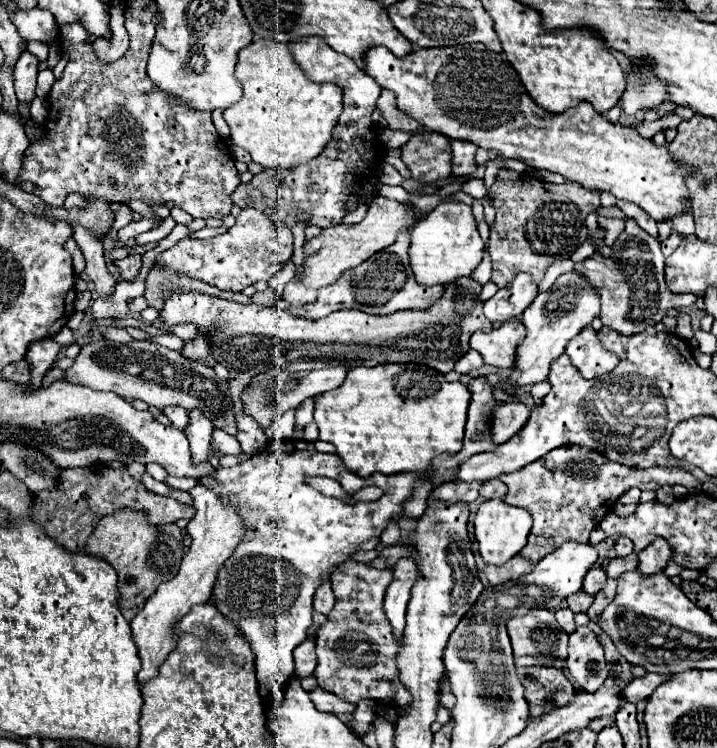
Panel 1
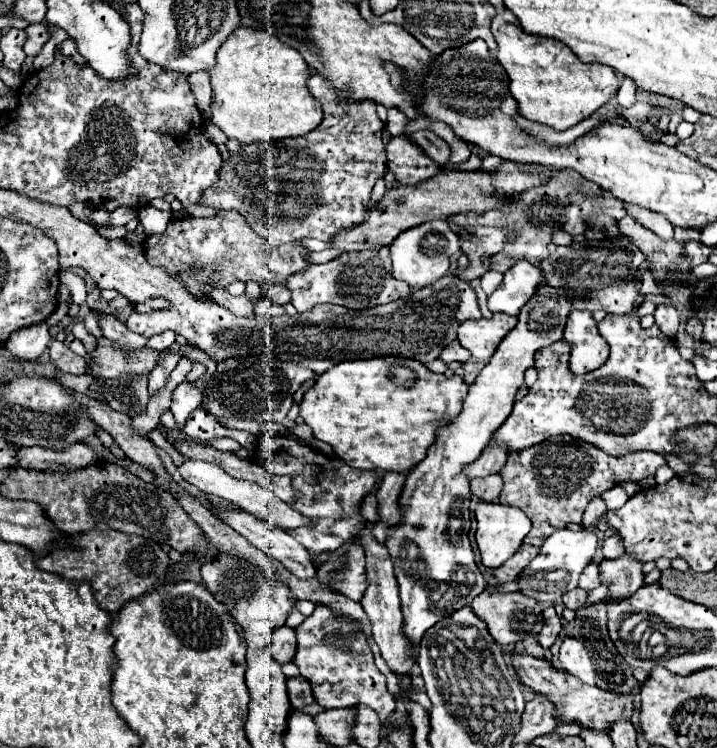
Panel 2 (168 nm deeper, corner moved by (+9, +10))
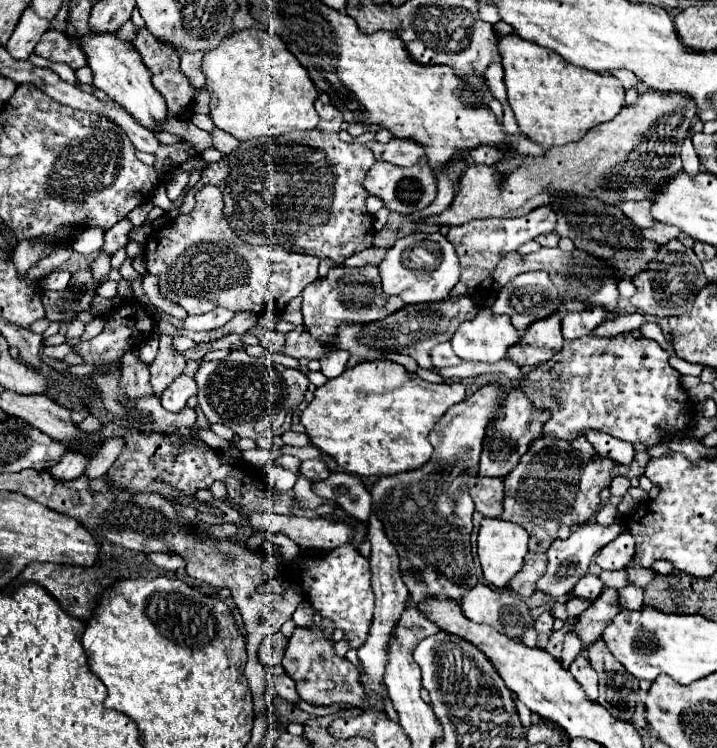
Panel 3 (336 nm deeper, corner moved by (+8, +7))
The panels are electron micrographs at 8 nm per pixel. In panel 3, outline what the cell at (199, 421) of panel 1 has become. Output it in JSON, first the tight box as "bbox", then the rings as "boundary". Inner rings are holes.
{"bbox":[159,375,197,411],"boundary":[[[179,375],[161,395],[159,395],[159,401],[161,405],[167,409],[167,411],[181,411],[185,405],[187,405],[187,399],[191,395],[197,395],[197,383],[187,377],[187,375]]]}

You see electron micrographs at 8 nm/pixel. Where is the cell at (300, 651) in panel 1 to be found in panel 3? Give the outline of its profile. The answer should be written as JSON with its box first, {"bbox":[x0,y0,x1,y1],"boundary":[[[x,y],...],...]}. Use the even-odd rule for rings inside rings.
{"bbox":[259,633,287,667],"boundary":[[[273,633],[267,639],[263,639],[263,643],[259,645],[259,659],[265,667],[273,667],[281,663],[283,651],[287,647],[287,637],[283,633]]]}

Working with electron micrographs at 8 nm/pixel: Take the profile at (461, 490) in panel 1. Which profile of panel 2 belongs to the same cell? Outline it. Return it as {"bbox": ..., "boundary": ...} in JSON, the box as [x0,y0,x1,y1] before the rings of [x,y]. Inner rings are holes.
{"bbox":[462,446,506,478],"boundary":[[[486,446],[480,454],[480,458],[476,458],[472,464],[466,464],[462,470],[468,478],[478,478],[478,476],[490,476],[496,474],[502,464],[506,462],[506,448],[500,446]]]}

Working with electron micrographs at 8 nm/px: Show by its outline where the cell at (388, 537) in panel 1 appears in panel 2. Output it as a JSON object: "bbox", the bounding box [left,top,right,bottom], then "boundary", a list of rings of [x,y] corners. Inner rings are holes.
{"bbox":[362,494,378,522],"boundary":[[[370,494],[368,498],[364,498],[362,502],[362,516],[368,520],[368,522],[378,522],[378,500],[374,494]]]}

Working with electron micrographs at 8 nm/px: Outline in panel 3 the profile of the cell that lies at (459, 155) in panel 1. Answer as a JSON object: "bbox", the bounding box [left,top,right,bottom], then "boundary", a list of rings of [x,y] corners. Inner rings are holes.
{"bbox":[381,139,425,167],"boundary":[[[391,139],[383,153],[381,153],[381,159],[391,163],[391,165],[397,165],[397,167],[411,167],[417,163],[417,159],[425,153],[425,149],[413,141],[405,141],[405,139]]]}

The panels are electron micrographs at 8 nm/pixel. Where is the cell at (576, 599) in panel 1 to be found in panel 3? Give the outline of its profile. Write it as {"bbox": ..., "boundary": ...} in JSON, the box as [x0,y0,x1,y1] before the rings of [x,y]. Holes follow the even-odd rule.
{"bbox":[567,597,591,619],"boundary":[[[571,597],[571,599],[567,601],[567,613],[569,613],[571,619],[573,619],[573,617],[579,617],[579,615],[583,613],[583,609],[587,609],[587,607],[591,607],[591,601],[587,601],[587,599]]]}

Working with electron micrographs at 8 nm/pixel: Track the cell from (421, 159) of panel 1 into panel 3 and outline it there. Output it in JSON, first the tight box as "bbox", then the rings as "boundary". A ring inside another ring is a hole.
{"bbox":[363,161,437,215],"boundary":[[[375,161],[375,165],[367,171],[363,179],[363,187],[367,189],[369,195],[381,199],[389,211],[397,211],[403,215],[411,215],[415,211],[425,209],[437,197],[437,179],[433,175],[433,169],[429,169],[429,165],[413,165],[403,169],[391,163]]]}

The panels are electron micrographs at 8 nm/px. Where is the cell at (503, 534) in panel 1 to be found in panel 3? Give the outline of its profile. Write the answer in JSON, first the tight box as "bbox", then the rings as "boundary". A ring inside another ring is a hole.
{"bbox":[477,519,529,589],"boundary":[[[503,519],[481,521],[481,529],[477,537],[477,555],[483,569],[483,577],[489,585],[497,589],[503,589],[509,585],[511,577],[515,577],[515,573],[519,573],[519,569],[523,567],[523,559],[527,555],[527,541],[529,541],[527,531],[515,523],[509,523]]]}

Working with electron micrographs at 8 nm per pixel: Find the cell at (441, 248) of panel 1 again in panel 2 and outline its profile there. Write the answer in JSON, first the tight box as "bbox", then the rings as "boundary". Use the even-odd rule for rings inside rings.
{"bbox":[390,220,460,290],"boundary":[[[446,220],[426,222],[402,232],[390,246],[392,254],[392,274],[398,280],[404,280],[412,290],[424,288],[430,282],[450,272],[450,258],[460,252],[460,236],[450,228]]]}

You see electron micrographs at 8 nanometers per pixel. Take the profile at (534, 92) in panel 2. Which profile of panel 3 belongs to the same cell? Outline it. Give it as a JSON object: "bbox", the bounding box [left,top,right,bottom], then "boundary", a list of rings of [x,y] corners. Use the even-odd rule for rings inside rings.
{"bbox":[499,35,625,147],"boundary":[[[507,35],[499,39],[499,53],[505,67],[507,97],[517,125],[527,139],[539,145],[561,147],[581,141],[589,129],[611,121],[625,105],[625,89],[619,79],[607,73],[579,69],[547,47]]]}

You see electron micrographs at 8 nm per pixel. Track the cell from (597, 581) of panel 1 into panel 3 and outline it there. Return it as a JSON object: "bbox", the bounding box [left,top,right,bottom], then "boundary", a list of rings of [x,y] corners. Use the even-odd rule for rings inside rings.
{"bbox":[571,575,603,601],"boundary":[[[585,575],[585,577],[581,577],[581,579],[577,581],[577,585],[573,587],[571,595],[593,601],[595,597],[599,597],[601,591],[603,591],[603,583],[601,583],[601,579],[599,579],[597,575]]]}

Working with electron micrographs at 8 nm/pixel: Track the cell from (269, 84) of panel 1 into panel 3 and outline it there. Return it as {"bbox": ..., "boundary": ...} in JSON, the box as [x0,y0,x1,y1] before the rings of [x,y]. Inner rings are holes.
{"bbox":[201,29,319,141],"boundary":[[[247,29],[229,35],[223,39],[223,45],[205,53],[201,71],[211,95],[213,123],[239,141],[275,137],[295,129],[307,131],[319,123],[319,115],[313,107],[319,97],[315,83],[271,31]]]}

